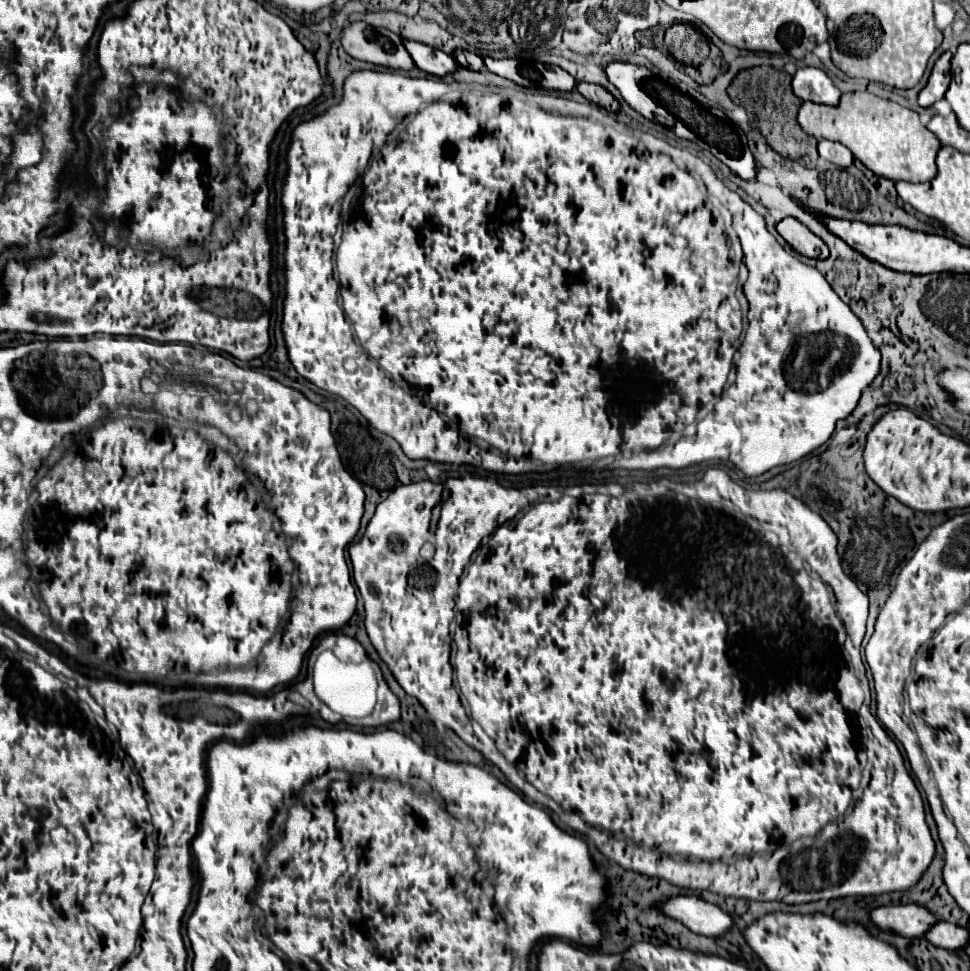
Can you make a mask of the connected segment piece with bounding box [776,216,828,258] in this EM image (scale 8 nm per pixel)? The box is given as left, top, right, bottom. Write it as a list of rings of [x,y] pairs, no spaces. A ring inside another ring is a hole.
[[[784,218],[776,224],[778,234],[800,254],[808,258],[828,258],[828,246],[796,218]]]

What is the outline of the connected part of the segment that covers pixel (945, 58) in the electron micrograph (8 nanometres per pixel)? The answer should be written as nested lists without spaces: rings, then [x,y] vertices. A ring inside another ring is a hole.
[[[944,52],[936,60],[936,64],[932,68],[932,74],[928,78],[928,84],[918,94],[918,104],[920,106],[932,106],[936,100],[944,98],[944,92],[950,84],[950,58],[952,58],[952,54]]]

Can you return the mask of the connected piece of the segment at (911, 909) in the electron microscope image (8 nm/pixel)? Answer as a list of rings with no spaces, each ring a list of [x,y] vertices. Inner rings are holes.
[[[900,904],[874,908],[870,912],[870,920],[884,932],[922,938],[924,932],[936,922],[936,916],[918,904]]]

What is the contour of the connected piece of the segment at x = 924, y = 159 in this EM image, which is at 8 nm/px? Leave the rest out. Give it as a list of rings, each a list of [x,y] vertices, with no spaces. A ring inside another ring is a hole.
[[[848,92],[842,94],[838,106],[804,102],[798,112],[798,122],[806,134],[844,144],[868,170],[894,182],[928,182],[938,174],[936,154],[942,146],[940,140],[920,122],[918,112],[888,98],[870,92]]]

